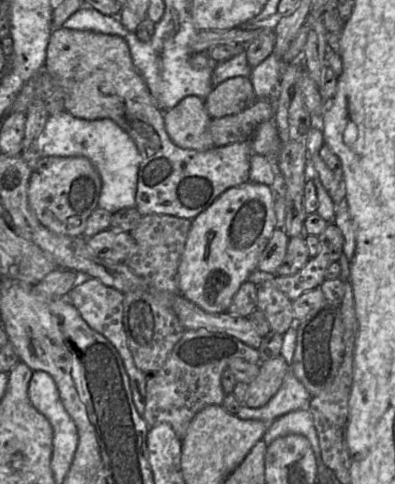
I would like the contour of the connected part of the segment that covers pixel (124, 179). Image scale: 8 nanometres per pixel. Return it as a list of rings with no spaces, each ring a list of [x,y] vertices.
[[[67,111],[50,115],[37,139],[41,157],[81,156],[87,158],[101,178],[98,207],[111,213],[136,206],[135,196],[140,155],[134,141],[111,119],[85,120]]]

